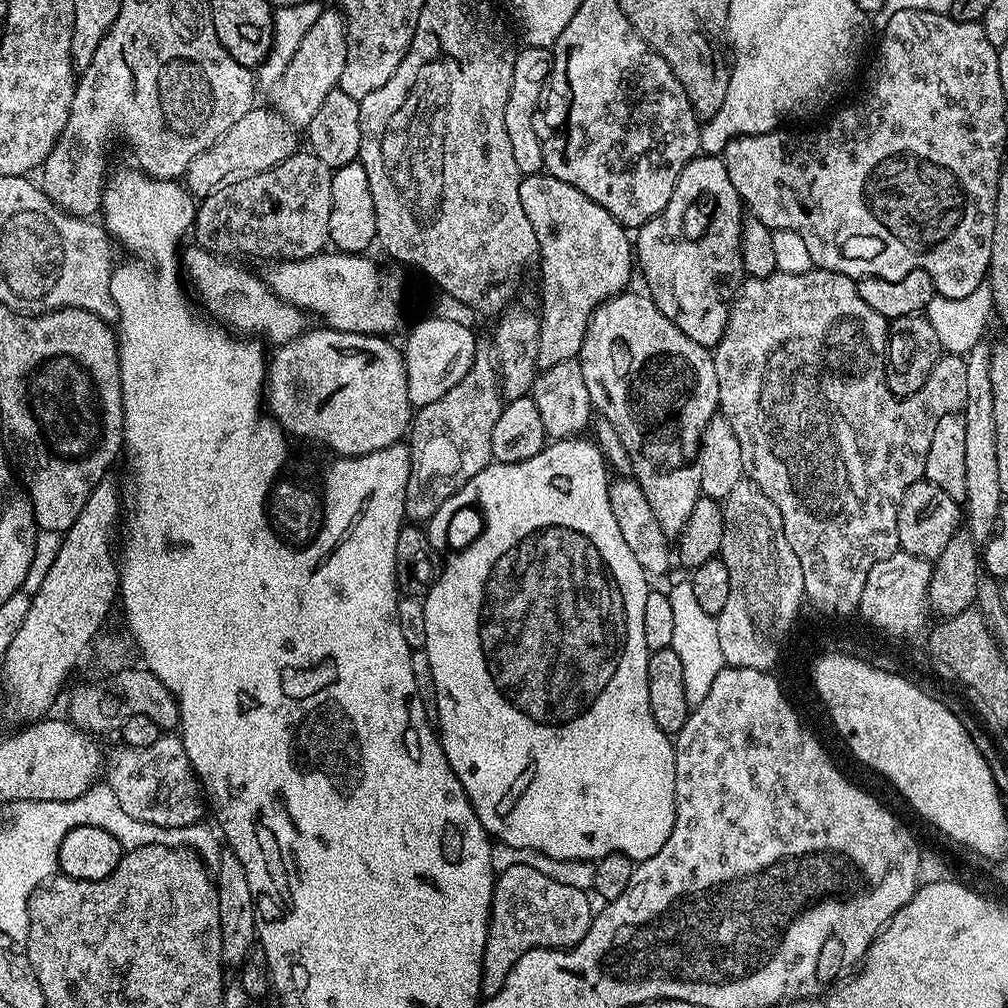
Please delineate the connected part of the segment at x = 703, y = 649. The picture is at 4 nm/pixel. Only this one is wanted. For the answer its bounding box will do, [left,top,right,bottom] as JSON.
[669,580,726,707]

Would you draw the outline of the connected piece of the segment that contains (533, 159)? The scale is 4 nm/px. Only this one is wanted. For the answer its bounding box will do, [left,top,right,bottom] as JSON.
[506,47,552,176]

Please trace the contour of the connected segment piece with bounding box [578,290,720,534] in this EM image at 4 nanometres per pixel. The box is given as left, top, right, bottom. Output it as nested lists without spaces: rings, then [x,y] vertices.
[[[632,291],[611,296],[597,306],[588,323],[578,361],[592,407],[608,418],[621,435],[633,464],[632,476],[642,486],[642,494],[646,494],[646,502],[650,502],[658,526],[662,526],[664,533],[679,534],[682,526],[686,526],[686,518],[690,518],[690,510],[694,510],[694,502],[702,495],[702,470],[698,461],[704,431],[720,406],[718,374],[709,349],[686,338],[686,334],[658,310],[651,295],[639,296]]]

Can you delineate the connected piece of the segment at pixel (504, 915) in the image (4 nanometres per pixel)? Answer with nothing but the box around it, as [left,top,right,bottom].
[480,864,594,997]

